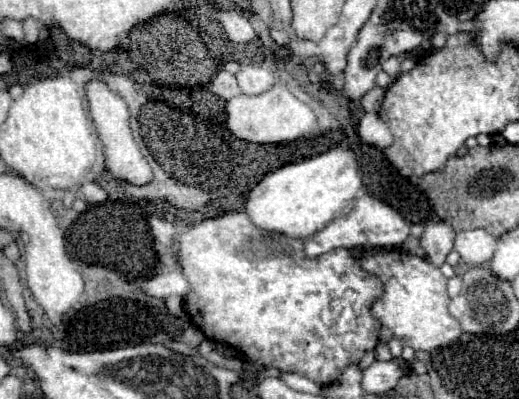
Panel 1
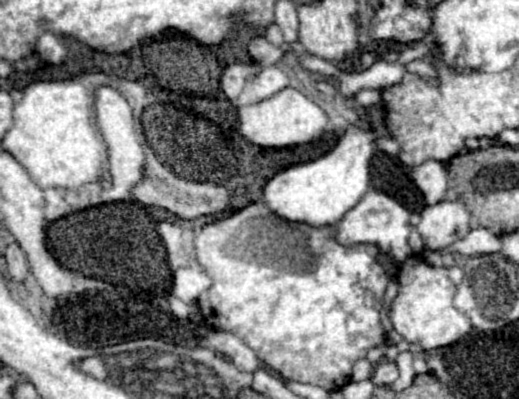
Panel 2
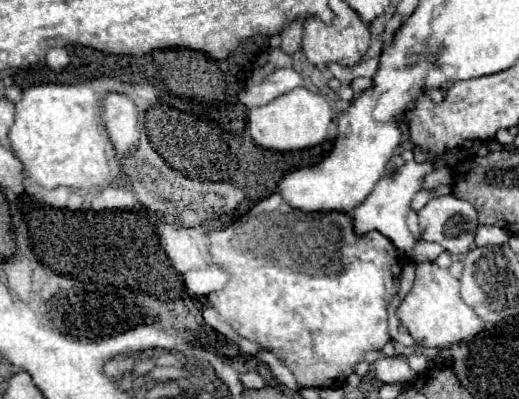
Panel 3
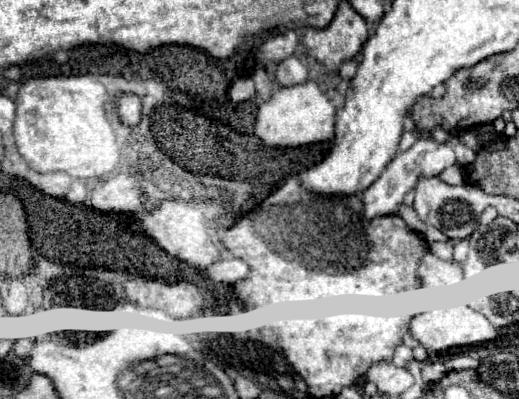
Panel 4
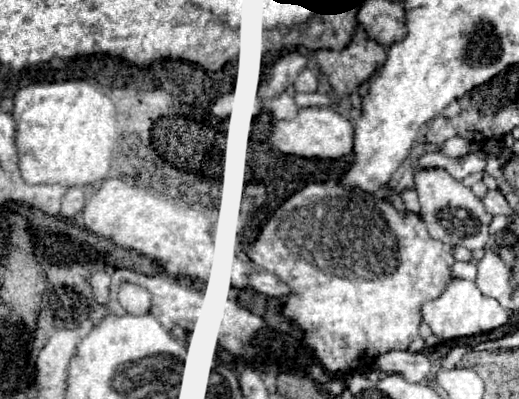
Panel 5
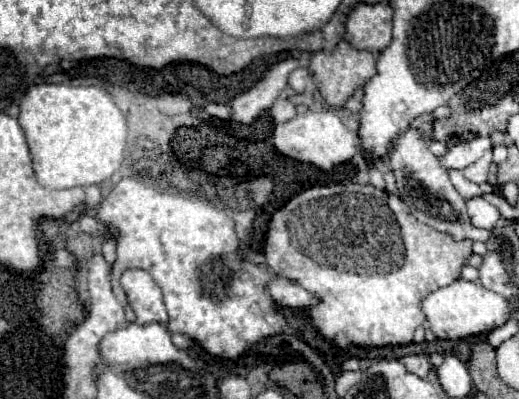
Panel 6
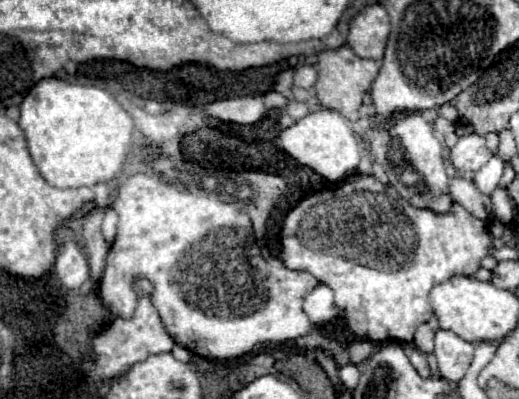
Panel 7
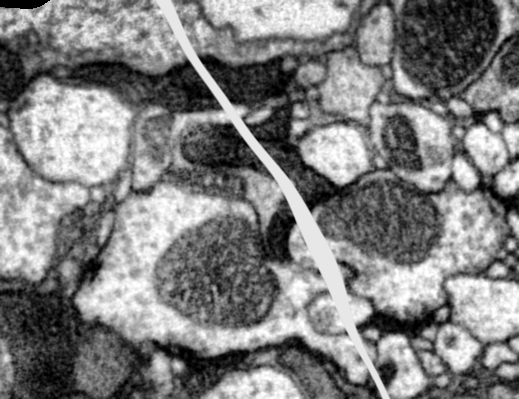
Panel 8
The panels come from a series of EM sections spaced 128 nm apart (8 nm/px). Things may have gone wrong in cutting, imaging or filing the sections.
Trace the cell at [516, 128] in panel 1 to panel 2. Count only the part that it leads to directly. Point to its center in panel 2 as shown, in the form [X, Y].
[510, 137]

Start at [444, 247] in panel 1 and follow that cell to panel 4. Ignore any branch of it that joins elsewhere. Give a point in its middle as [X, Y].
[456, 208]

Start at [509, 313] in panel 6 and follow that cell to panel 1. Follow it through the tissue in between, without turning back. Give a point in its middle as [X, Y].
[415, 306]

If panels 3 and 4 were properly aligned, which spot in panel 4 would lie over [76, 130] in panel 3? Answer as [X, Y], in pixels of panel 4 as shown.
[75, 121]

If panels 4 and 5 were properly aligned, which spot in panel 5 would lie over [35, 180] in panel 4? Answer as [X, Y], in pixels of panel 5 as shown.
[27, 190]

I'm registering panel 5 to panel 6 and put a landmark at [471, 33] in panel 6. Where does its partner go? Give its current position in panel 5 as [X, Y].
[482, 35]

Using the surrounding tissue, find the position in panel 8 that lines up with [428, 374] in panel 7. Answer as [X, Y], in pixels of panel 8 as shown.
[431, 372]

